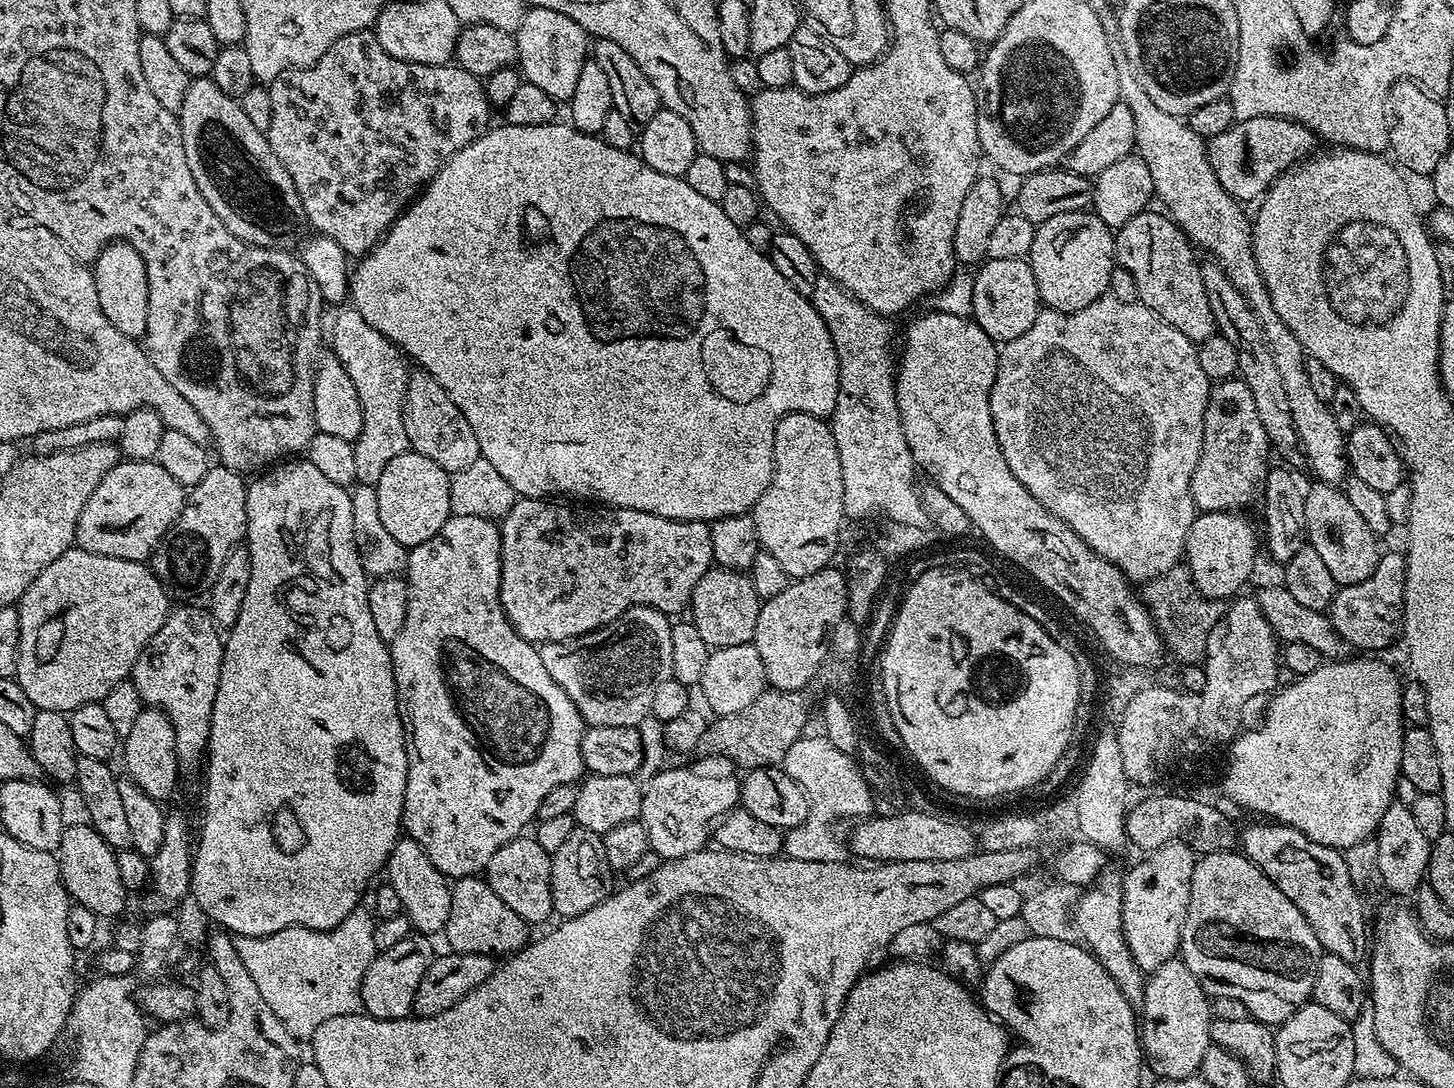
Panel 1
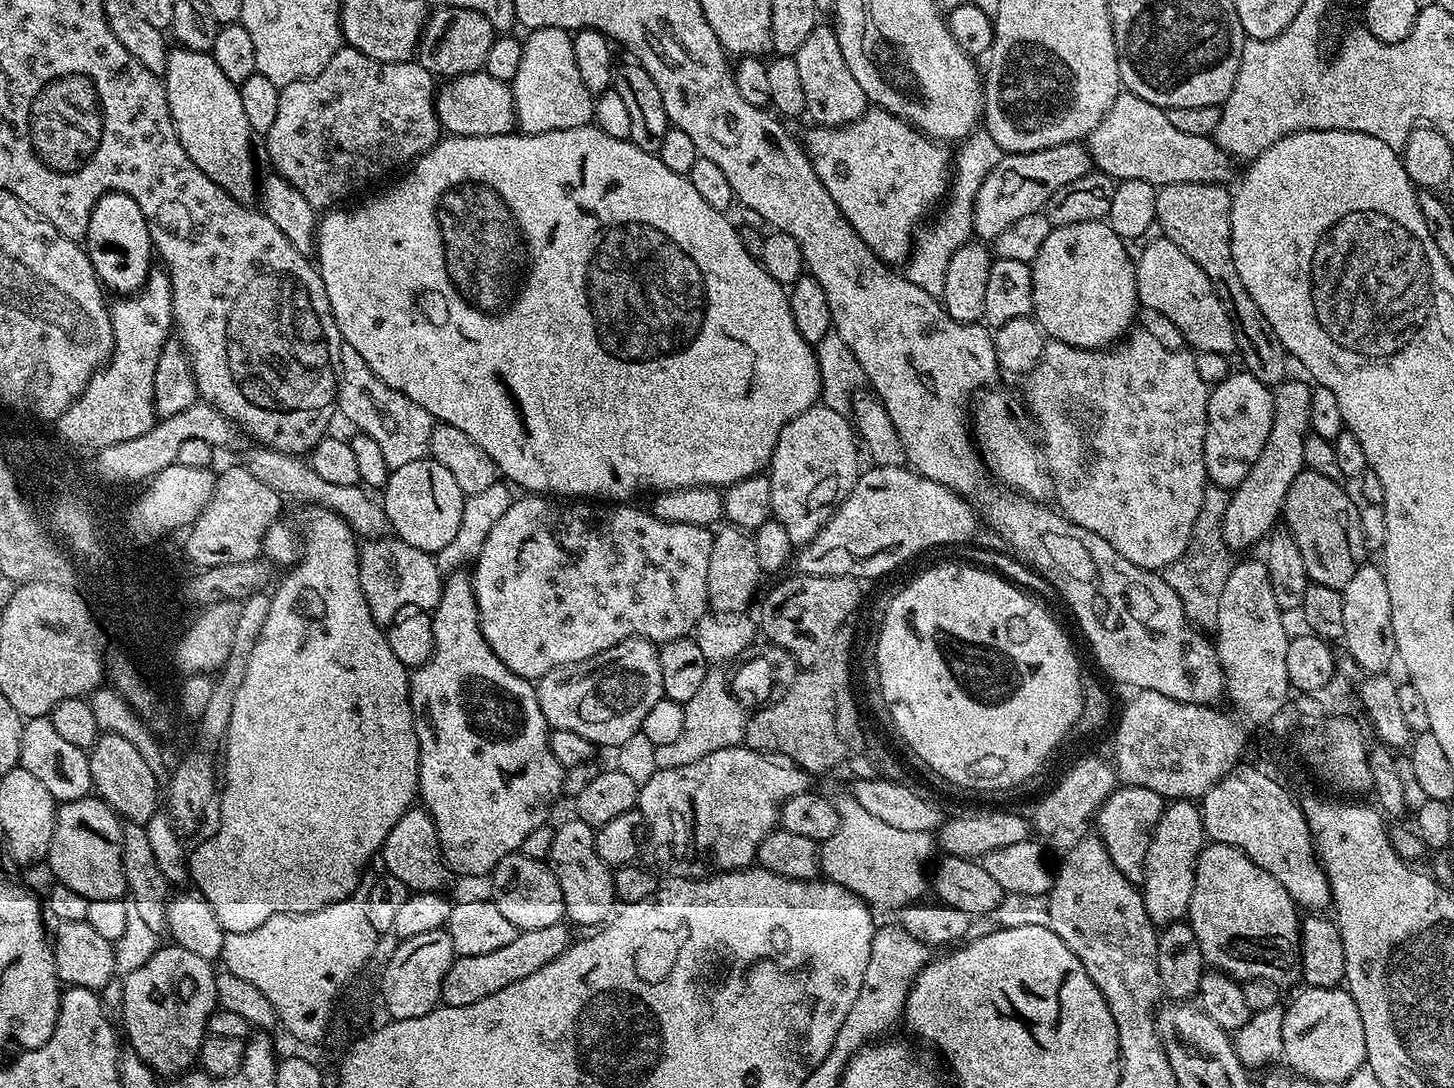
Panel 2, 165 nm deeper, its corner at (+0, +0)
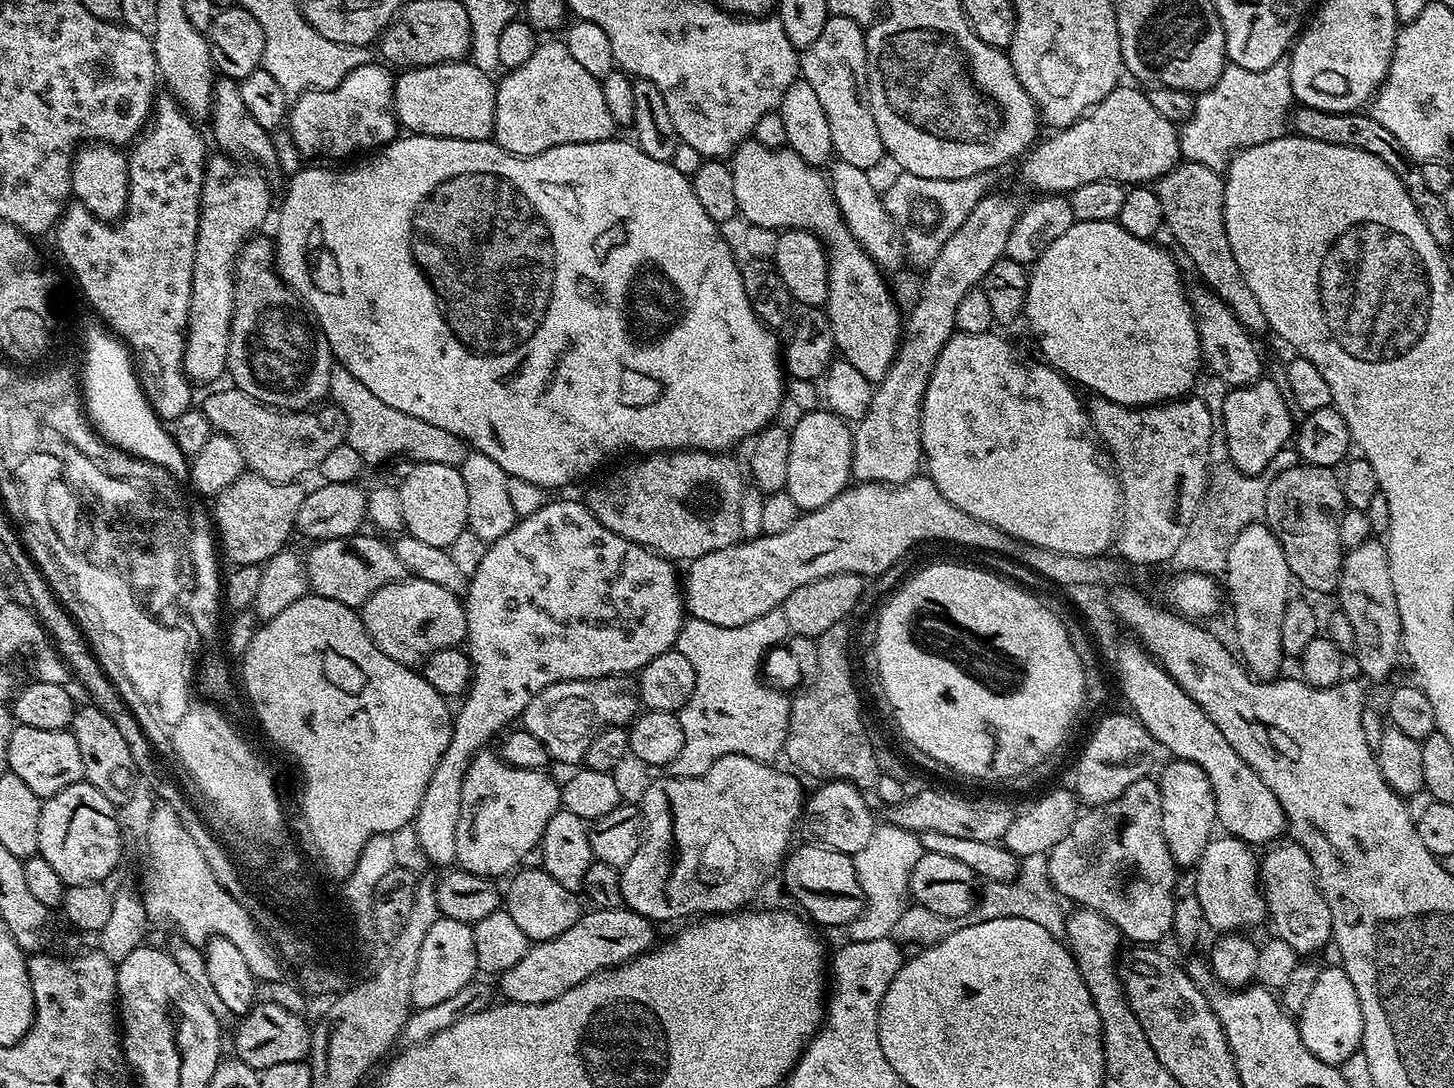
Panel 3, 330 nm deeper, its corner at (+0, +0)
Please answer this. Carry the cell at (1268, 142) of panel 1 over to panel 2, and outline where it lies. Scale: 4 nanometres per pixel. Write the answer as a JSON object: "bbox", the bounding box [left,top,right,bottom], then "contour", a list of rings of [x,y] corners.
{"bbox":[1086,91,1233,186],"contour":[[[1121,91],[1098,126],[1086,137],[1092,163],[1113,181],[1141,180],[1157,186],[1165,184],[1227,185],[1232,176],[1233,157],[1216,145],[1215,139],[1182,134],[1168,121],[1165,109],[1154,106],[1132,92]]]}

